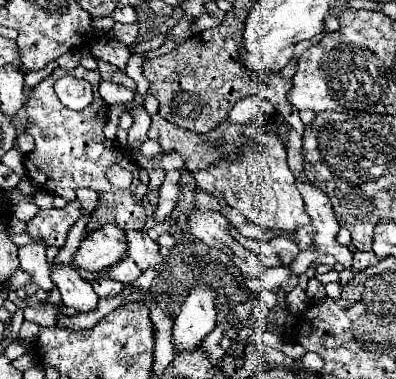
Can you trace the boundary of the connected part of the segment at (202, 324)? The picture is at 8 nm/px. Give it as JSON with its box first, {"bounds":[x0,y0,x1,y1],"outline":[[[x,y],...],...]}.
{"bounds":[174,282,216,350],"outline":[[[196,282],[174,320],[174,348],[192,350],[216,326],[216,290],[206,282]]]}

